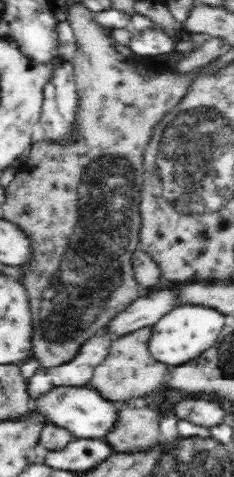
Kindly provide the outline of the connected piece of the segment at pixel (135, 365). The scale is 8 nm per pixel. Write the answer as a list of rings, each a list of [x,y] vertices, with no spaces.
[[[143,328],[143,330],[135,330],[135,332],[111,340],[109,354],[99,366],[96,366],[97,370],[94,370],[89,382],[91,388],[99,391],[101,396],[107,400],[124,402],[129,398],[145,397],[145,394],[149,396],[155,388],[164,384],[167,366],[153,364],[153,356],[149,356],[149,348],[147,348],[149,332],[151,332],[151,328]]]

